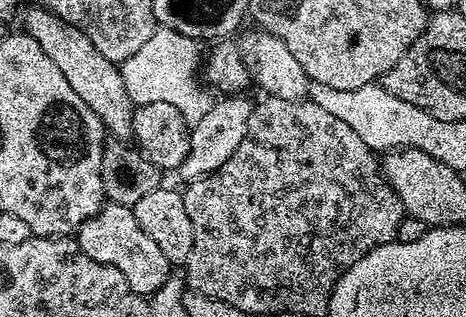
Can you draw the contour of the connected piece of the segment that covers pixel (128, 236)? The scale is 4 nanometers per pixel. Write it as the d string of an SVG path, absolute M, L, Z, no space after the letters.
M105 202L94 217L87 219L85 223L74 232L76 244L86 253L86 257L94 257L102 265L110 265L126 277L130 289L134 293L145 297L151 297L155 291L162 289L162 281L166 281L170 274L170 264L162 249L143 230L142 225L134 217L132 208L117 203Z

